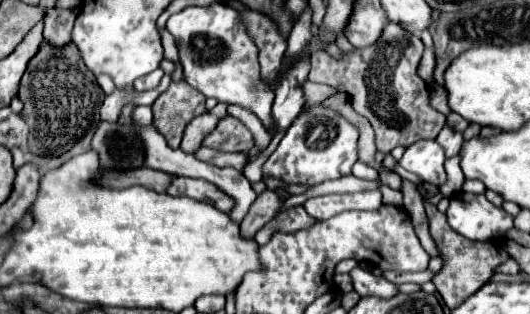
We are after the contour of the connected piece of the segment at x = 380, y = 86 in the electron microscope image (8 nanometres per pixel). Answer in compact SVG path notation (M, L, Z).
M387 23L381 37L369 47L341 53L341 57L333 57L323 49L313 51L309 81L325 83L347 93L353 109L369 119L375 131L377 149L389 153L397 145L409 147L421 139L435 139L443 129L445 115L429 105L429 87L417 75L421 55L423 43L417 35L397 23Z

